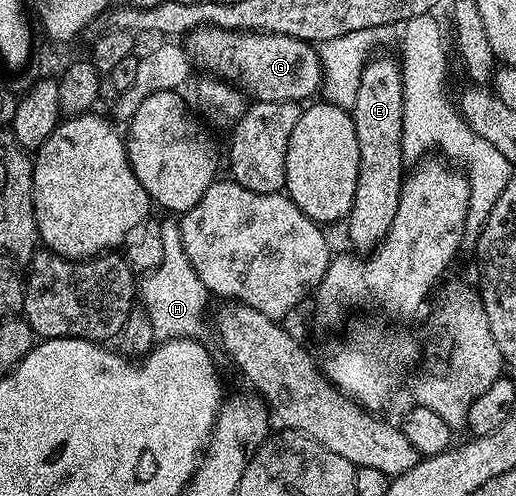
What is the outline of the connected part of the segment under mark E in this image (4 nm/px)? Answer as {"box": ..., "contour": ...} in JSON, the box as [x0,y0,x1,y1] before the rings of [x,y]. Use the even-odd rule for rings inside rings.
{"box":[346,56,406,252],"contour":[[[375,56],[370,59],[359,78],[355,105],[350,109],[358,136],[359,167],[358,184],[355,185],[351,213],[346,220],[348,237],[355,250],[371,252],[379,246],[401,200],[401,185],[404,183],[406,164],[402,153],[402,81],[399,62],[392,56]]]}

